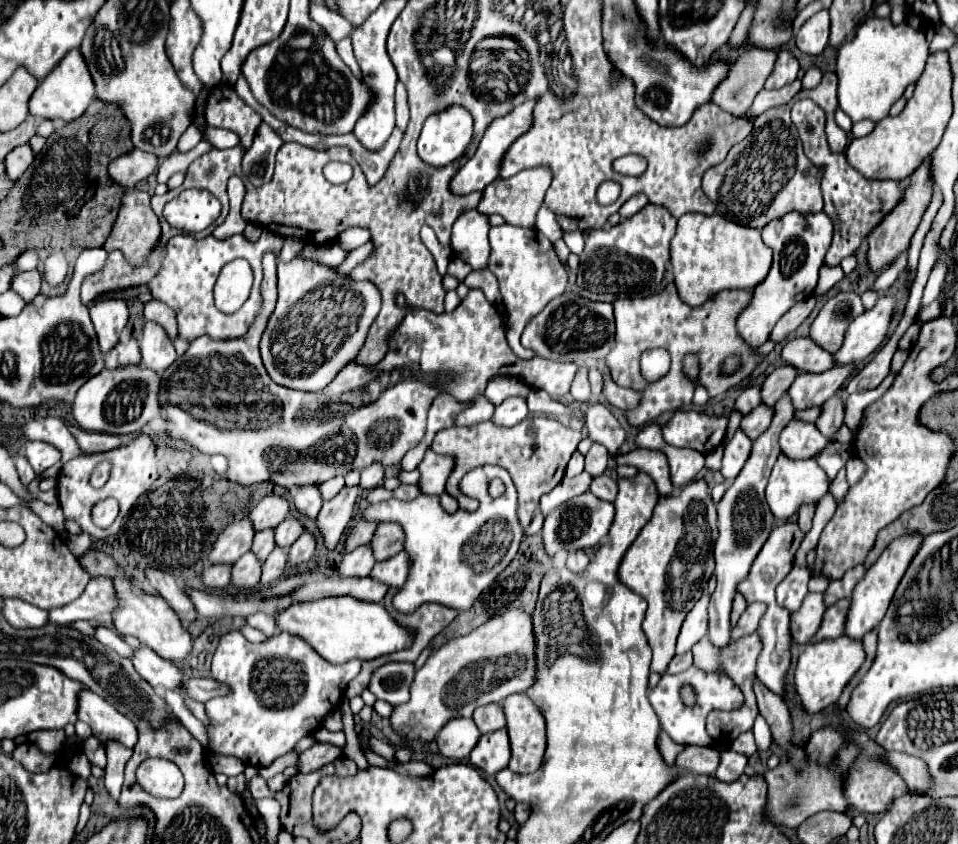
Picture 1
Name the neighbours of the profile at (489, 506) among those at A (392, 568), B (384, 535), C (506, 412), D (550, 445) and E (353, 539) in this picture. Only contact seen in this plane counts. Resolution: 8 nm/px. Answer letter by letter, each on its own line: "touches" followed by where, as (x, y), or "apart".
A: touches (407, 569)
B: touches (400, 527)
C: apart
D: touches (512, 481)
E: touches (368, 520)

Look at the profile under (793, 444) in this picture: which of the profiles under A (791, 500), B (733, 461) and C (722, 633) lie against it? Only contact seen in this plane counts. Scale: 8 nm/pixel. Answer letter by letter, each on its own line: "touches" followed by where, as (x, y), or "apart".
A: touches (796, 459)
B: apart
C: touches (780, 434)

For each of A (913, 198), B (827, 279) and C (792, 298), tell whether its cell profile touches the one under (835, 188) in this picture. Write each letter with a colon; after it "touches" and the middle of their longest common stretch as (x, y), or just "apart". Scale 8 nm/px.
A: touches (891, 211)
B: touches (831, 265)
C: touches (832, 234)

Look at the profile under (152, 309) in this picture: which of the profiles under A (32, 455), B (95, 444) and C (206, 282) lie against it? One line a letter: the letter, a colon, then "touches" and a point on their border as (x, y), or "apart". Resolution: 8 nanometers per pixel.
A: apart
B: apart
C: touches (173, 312)

